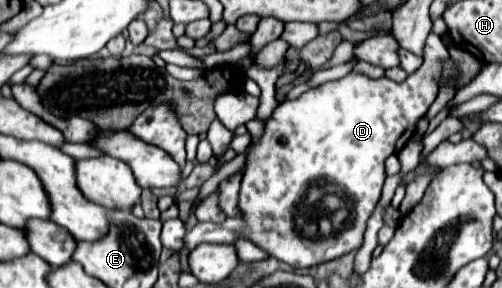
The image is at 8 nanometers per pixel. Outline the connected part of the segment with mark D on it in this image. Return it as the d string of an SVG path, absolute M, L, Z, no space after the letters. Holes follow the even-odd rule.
M429 34L423 66L415 74L407 76L403 84L387 78L373 80L365 74L351 72L339 80L311 88L295 100L279 104L273 110L271 118L265 122L261 138L251 138L251 144L247 148L245 174L241 180L237 204L241 216L227 218L223 224L199 222L185 234L185 246L193 250L205 240L223 240L225 244L233 244L237 238L247 238L269 256L283 260L293 268L311 268L315 264L335 260L361 246L367 220L381 198L381 188L387 176L383 162L387 156L397 154L413 136L417 120L429 110L439 92L439 76L443 70L443 62L447 60L449 52L443 46L441 38L437 34ZM331 216L333 222L327 224L331 224L333 236L321 238L319 224Z

